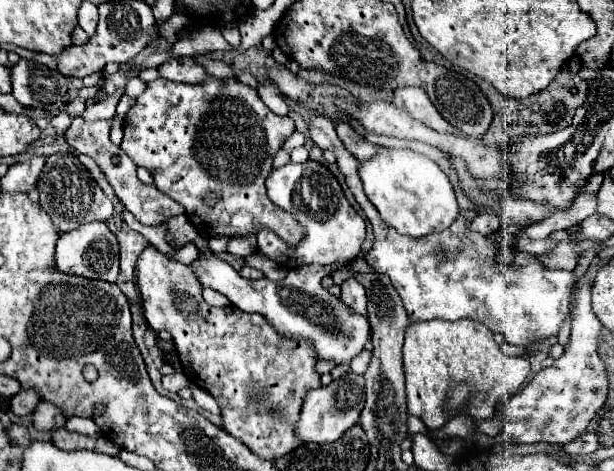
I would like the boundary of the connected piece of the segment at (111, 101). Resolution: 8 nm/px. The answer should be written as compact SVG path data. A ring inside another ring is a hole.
M117 91L115 95L109 95L97 103L93 103L91 107L85 109L85 113L81 115L85 121L97 121L97 119L113 119L115 115L115 107L117 107L117 101L121 99L123 91Z

